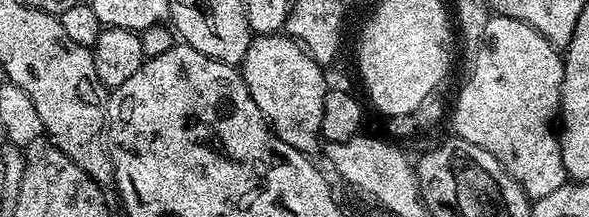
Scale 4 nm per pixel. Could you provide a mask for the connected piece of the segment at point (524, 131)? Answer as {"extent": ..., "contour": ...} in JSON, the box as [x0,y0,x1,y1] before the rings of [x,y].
{"extent":[452,16,567,199],"contour":[[[490,16],[485,38],[476,46],[477,58],[473,61],[473,70],[457,97],[457,106],[452,106],[453,129],[460,140],[475,143],[475,147],[483,147],[505,168],[505,174],[531,199],[536,199],[558,190],[567,181],[560,154],[555,118],[560,107],[560,84],[563,83],[564,60],[558,46],[552,45],[535,27],[523,23],[519,19]]]}

